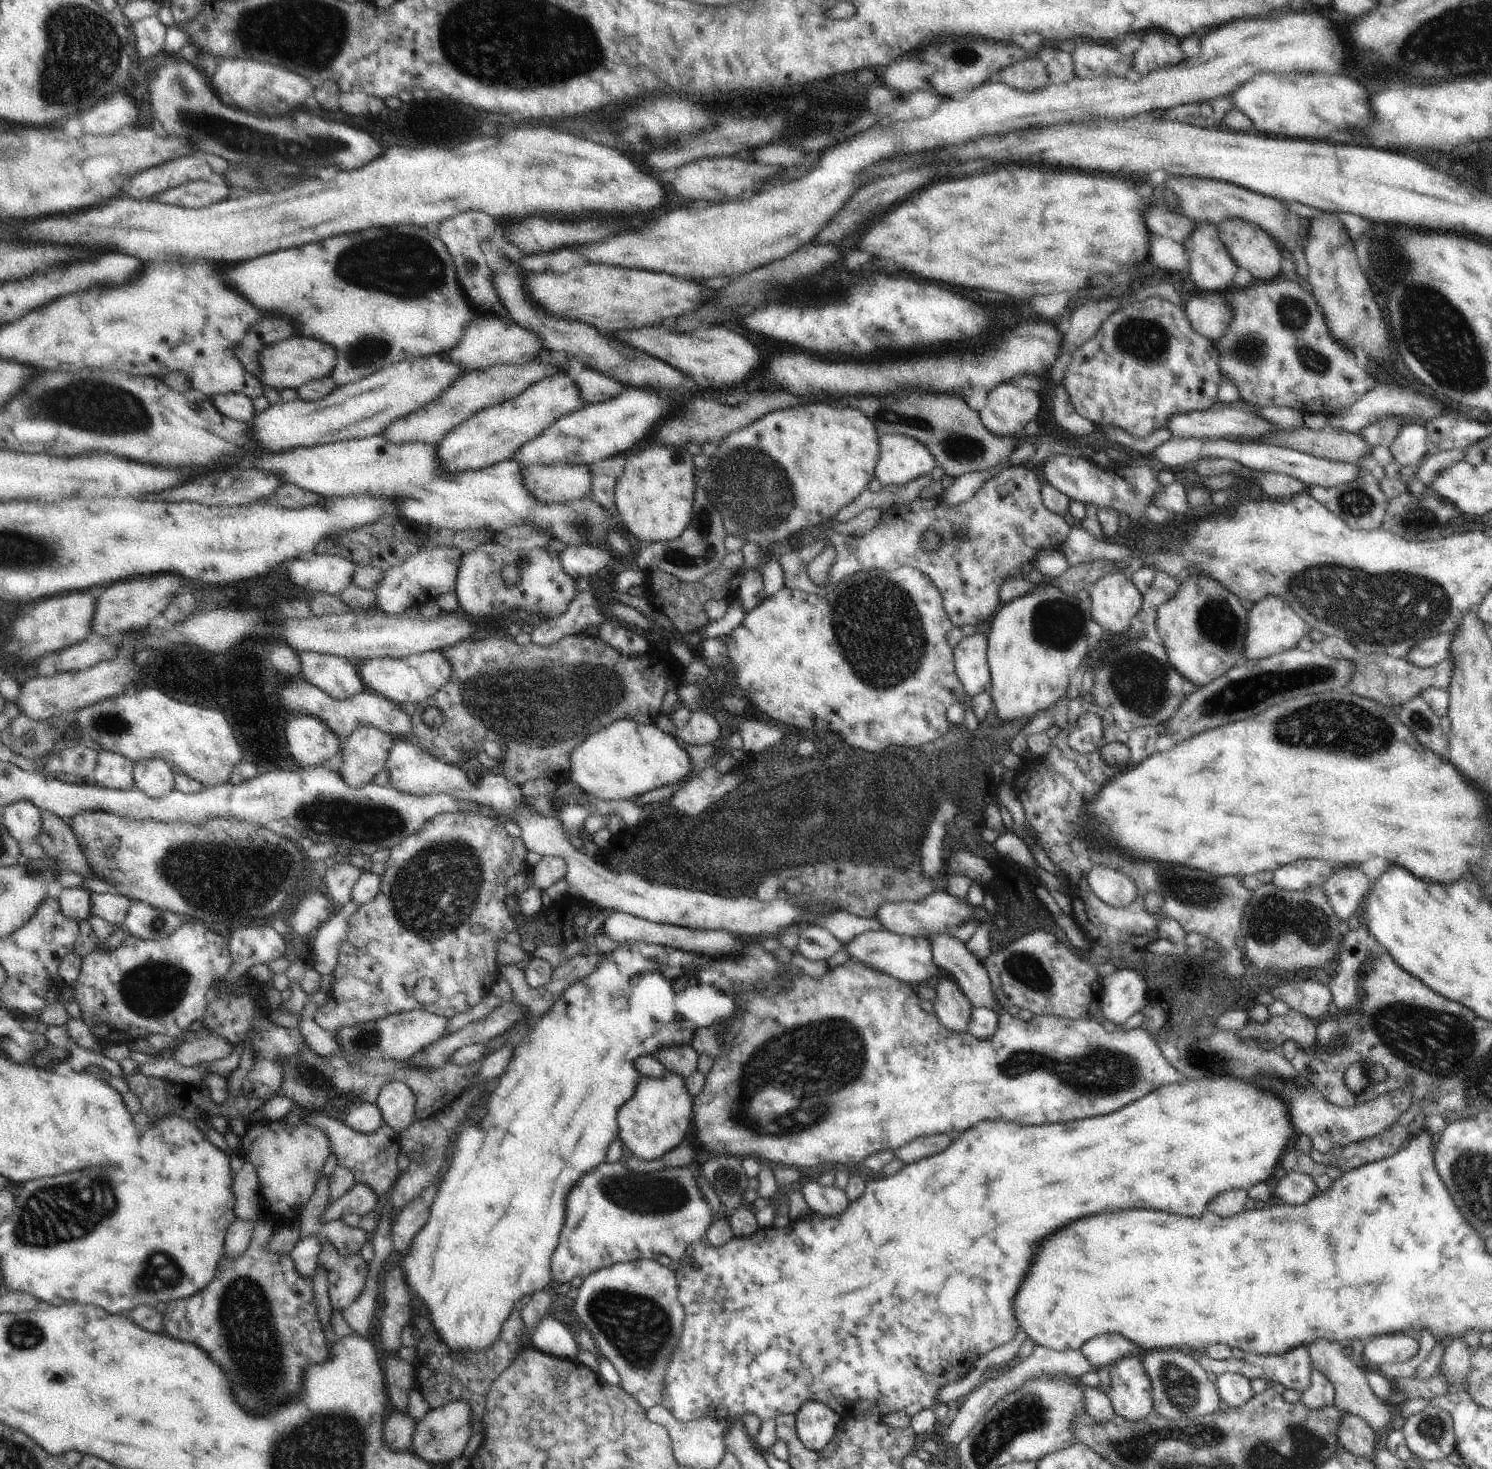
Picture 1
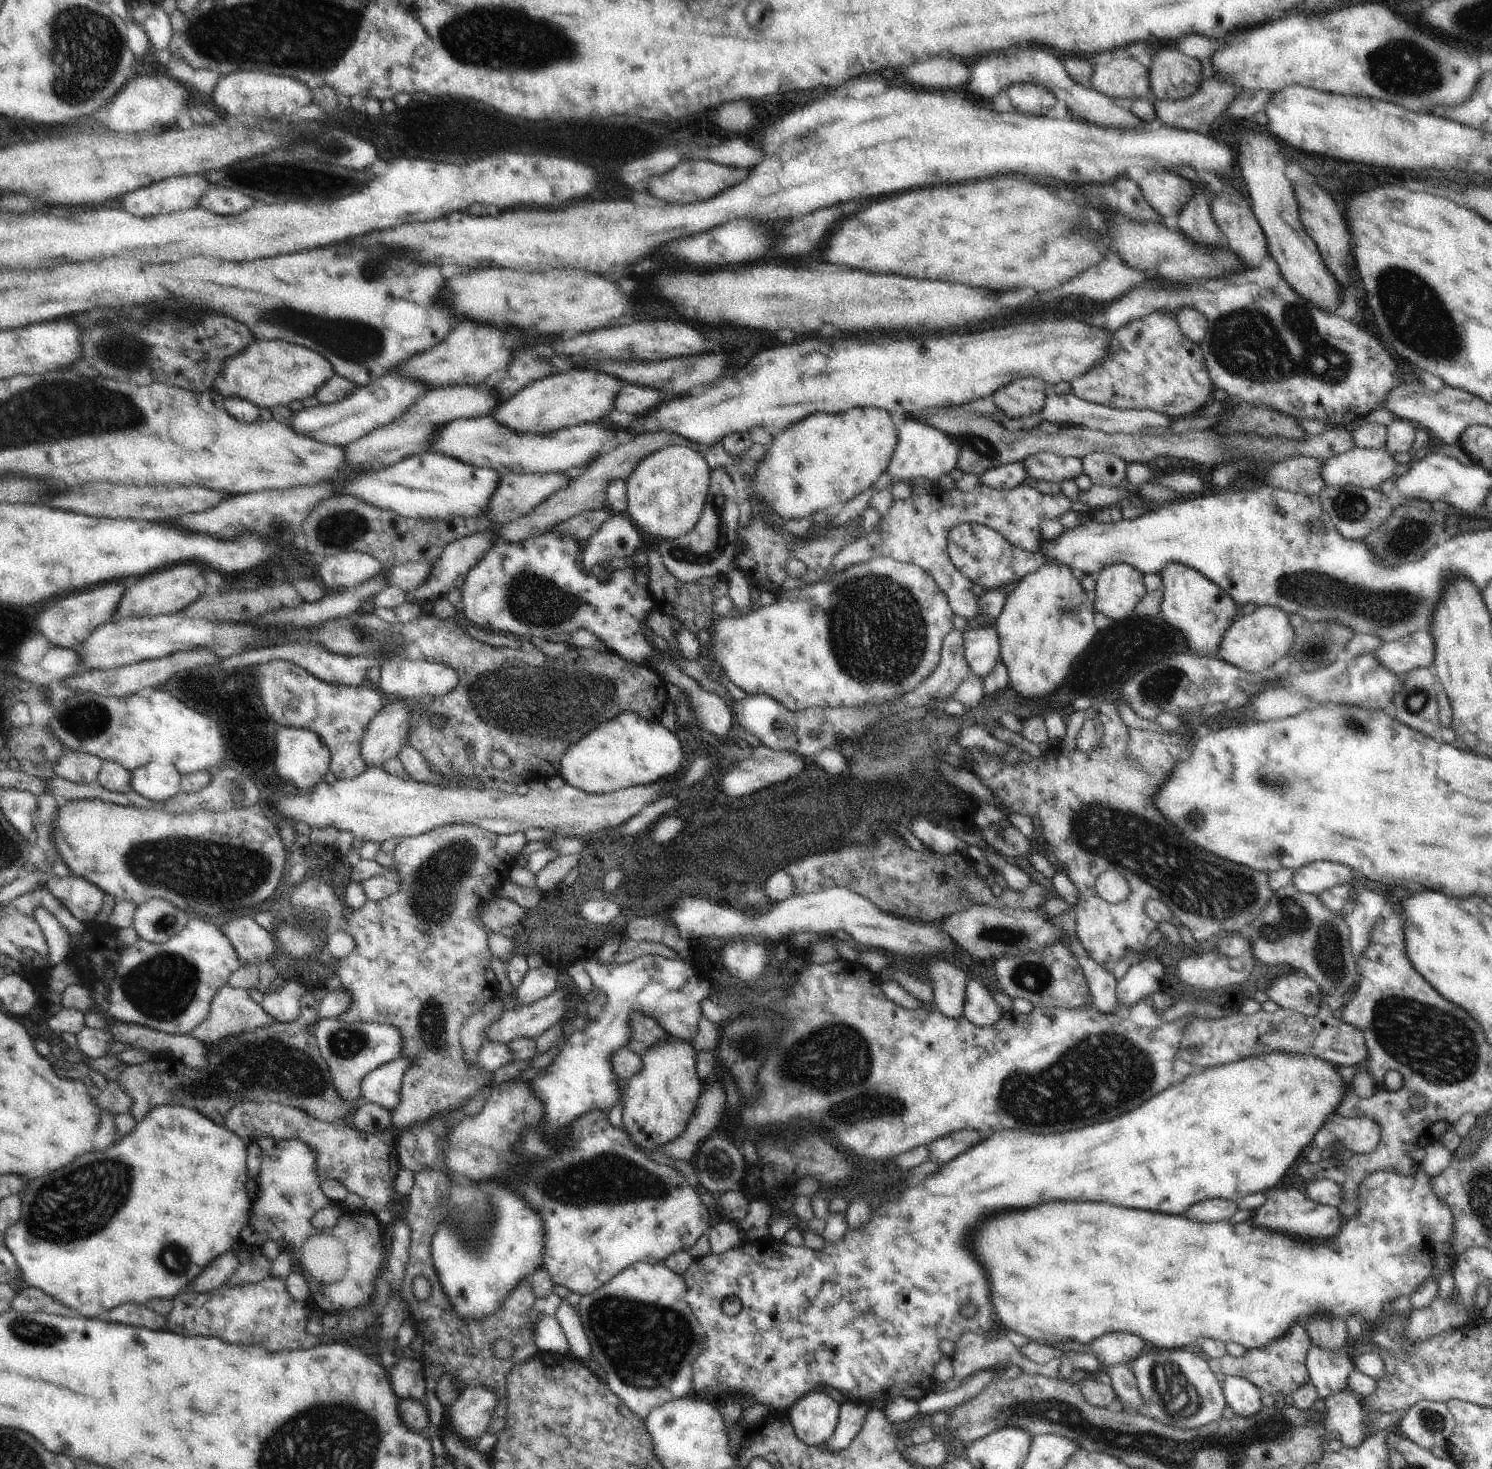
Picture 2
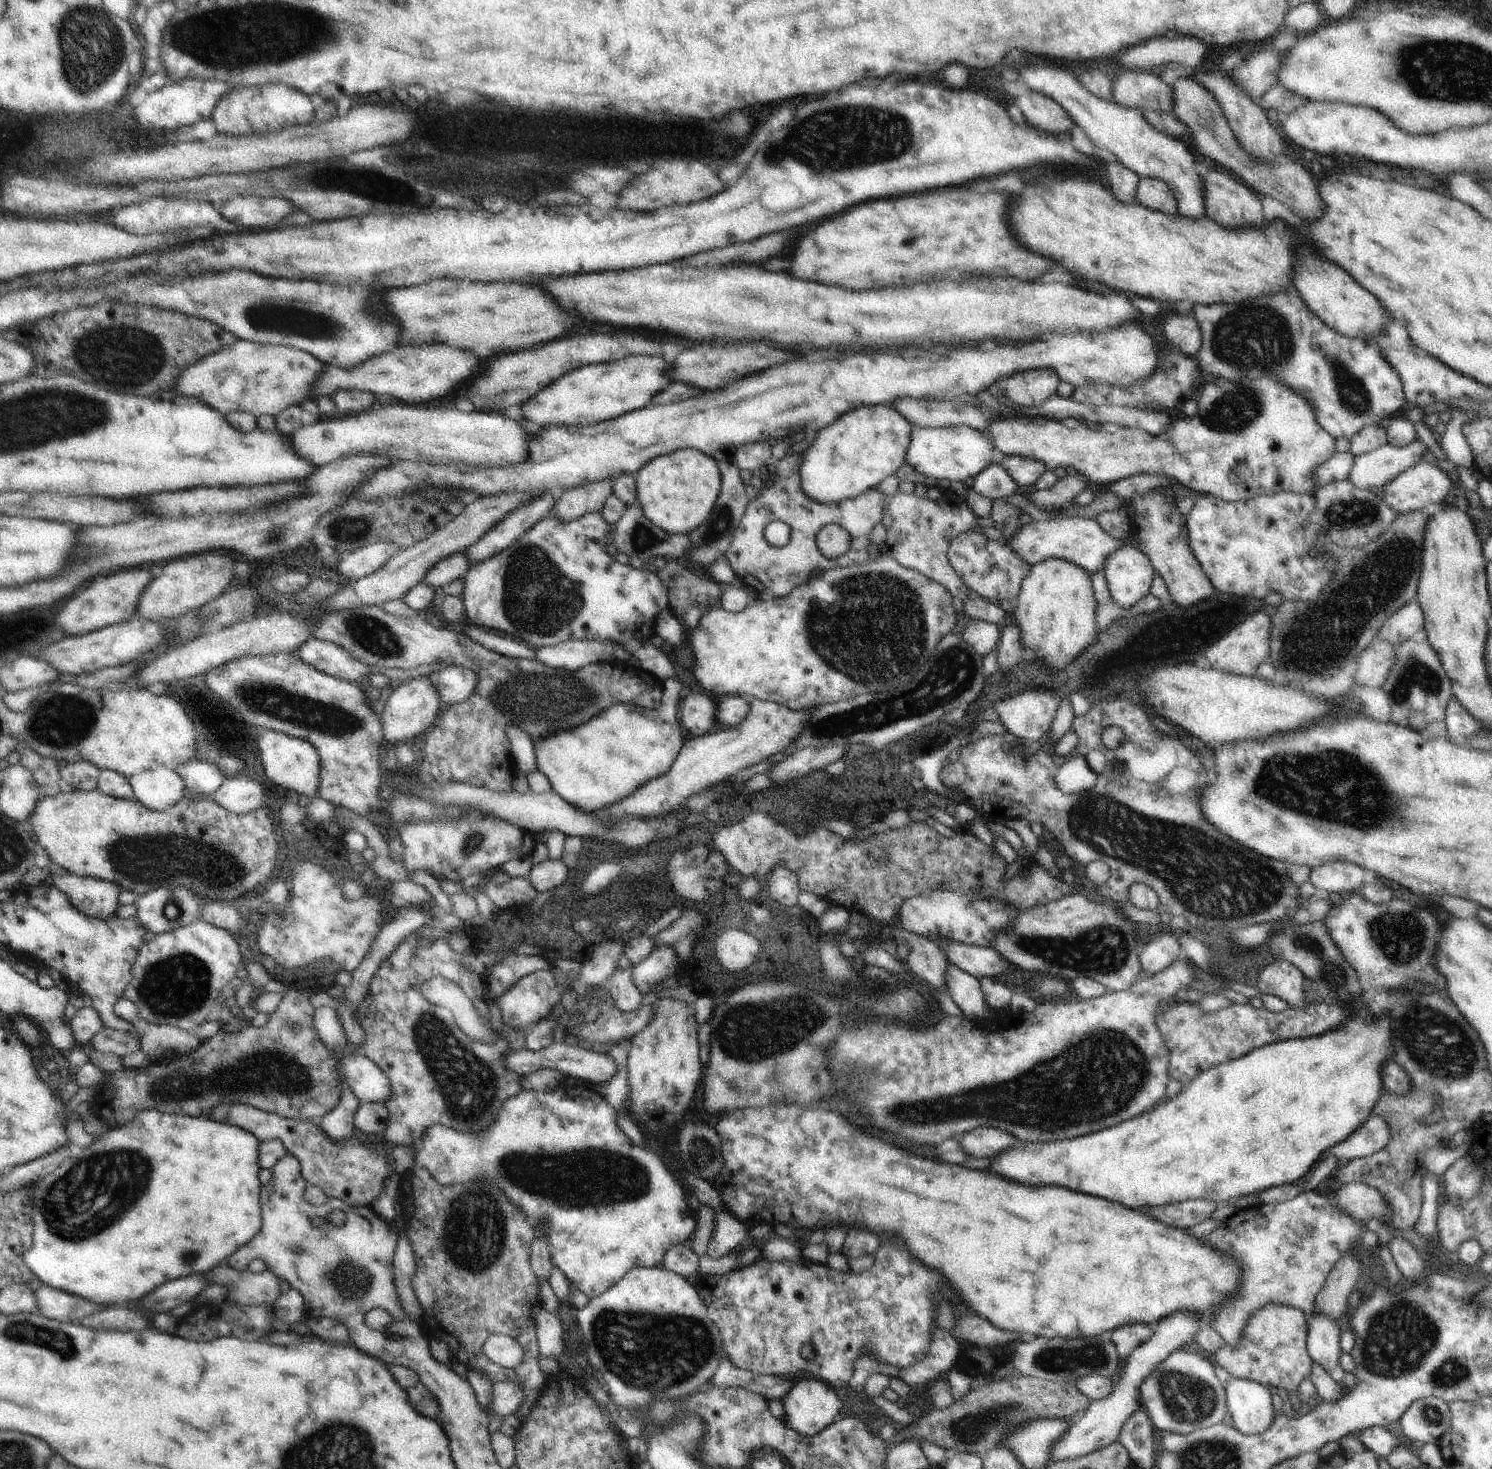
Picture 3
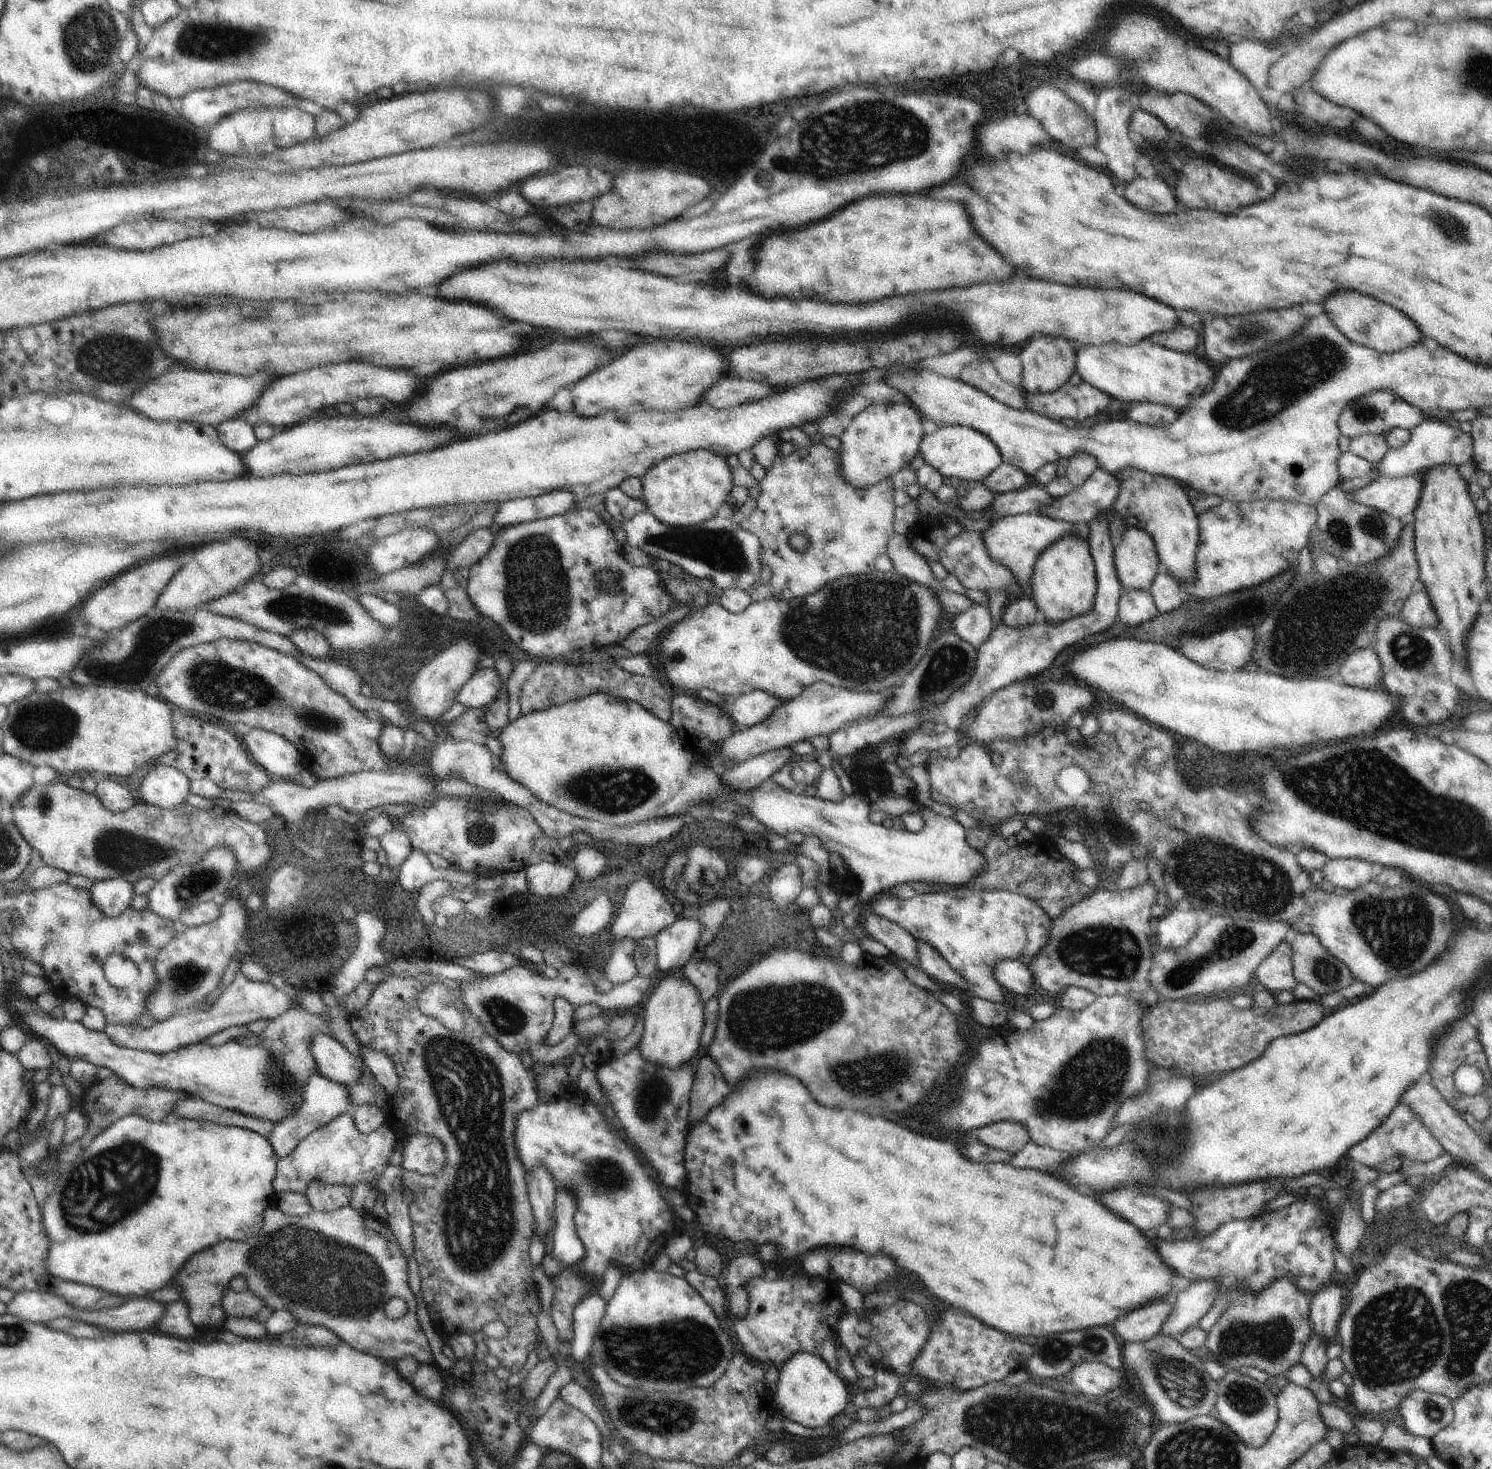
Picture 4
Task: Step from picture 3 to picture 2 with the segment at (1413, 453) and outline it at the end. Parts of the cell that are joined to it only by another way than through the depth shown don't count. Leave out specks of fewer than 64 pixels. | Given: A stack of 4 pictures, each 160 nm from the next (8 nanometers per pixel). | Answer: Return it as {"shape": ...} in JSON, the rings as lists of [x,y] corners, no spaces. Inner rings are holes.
{"shape":[[[1354,447],[1326,460],[1323,479],[1327,486],[1356,485],[1363,489],[1384,489],[1396,472],[1396,460],[1387,447],[1367,449]]]}

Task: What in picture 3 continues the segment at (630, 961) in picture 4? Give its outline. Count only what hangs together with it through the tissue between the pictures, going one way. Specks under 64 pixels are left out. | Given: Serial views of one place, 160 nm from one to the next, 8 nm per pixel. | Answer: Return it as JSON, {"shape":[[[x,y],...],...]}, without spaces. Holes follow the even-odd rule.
{"shape":[[[617,967],[610,976],[607,986],[619,1012],[629,1013],[642,1004],[642,993],[632,982],[633,969]]]}

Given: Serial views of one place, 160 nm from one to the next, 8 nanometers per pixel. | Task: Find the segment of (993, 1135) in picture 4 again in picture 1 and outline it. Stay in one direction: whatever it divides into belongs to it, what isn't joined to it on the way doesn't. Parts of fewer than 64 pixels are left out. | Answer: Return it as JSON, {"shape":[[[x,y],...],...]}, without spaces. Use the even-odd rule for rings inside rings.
{"shape":[[[938,1134],[938,1136],[924,1136],[924,1138],[918,1138],[914,1142],[910,1142],[908,1146],[896,1150],[896,1158],[912,1164],[912,1162],[918,1162],[922,1158],[928,1158],[928,1156],[934,1156],[938,1152],[944,1152],[954,1140],[958,1138],[958,1134]]]}

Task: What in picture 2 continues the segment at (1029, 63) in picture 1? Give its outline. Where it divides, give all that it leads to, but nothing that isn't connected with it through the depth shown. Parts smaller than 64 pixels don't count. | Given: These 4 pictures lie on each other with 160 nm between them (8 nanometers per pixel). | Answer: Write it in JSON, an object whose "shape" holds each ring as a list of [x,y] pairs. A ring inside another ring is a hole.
{"shape":[[[1018,83],[1007,91],[1012,106],[1020,113],[1044,117],[1056,106],[1056,95],[1042,85]]]}

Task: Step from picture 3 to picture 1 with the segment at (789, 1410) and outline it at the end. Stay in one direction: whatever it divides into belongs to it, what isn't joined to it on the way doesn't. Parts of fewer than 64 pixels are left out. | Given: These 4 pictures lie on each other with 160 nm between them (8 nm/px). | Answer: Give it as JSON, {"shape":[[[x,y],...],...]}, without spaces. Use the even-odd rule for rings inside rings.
{"shape":[[[818,1401],[805,1402],[794,1417],[798,1438],[809,1452],[822,1451],[833,1436],[840,1431],[844,1421],[844,1415],[839,1415],[835,1410]]]}

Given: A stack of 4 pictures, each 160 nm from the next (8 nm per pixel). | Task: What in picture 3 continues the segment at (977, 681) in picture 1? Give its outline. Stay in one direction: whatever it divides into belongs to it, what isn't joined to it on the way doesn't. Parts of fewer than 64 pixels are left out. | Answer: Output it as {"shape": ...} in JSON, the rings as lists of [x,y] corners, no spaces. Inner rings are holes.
{"shape":[[[972,619],[962,635],[971,650],[986,656],[986,654],[990,654],[994,650],[995,646],[998,646],[1001,628],[1000,625],[989,623],[988,621]]]}

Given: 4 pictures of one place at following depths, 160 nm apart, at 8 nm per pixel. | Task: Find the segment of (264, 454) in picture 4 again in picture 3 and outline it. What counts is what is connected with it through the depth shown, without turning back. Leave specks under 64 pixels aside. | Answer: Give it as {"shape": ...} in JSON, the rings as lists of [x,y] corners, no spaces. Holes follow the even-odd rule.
{"shape":[[[378,406],[378,410],[370,410],[357,414],[338,415],[344,418],[314,422],[312,426],[302,426],[287,434],[285,440],[292,452],[307,463],[318,466],[316,470],[333,462],[349,459],[354,456],[382,457],[392,463],[402,460],[422,462],[433,465],[459,464],[466,466],[503,467],[522,462],[526,457],[526,432],[514,420],[498,414],[464,414],[456,408],[420,408],[420,406]]]}

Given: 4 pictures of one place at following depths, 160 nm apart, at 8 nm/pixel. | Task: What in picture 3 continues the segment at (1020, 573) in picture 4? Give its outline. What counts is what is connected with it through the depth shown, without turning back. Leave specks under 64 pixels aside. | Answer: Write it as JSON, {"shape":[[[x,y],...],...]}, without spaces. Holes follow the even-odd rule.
{"shape":[[[1080,517],[1048,518],[1043,521],[1029,519],[1023,523],[1017,531],[1005,538],[1008,546],[1016,553],[1016,556],[1034,566],[1036,563],[1048,560],[1050,557],[1066,559],[1082,566],[1092,576],[1096,569],[1102,569],[1105,558],[1126,543],[1134,543],[1134,538],[1126,538],[1124,541],[1113,539],[1102,530],[1097,520],[1083,519]]]}

